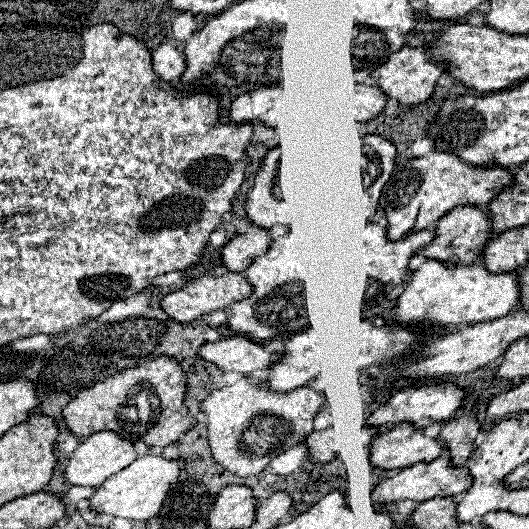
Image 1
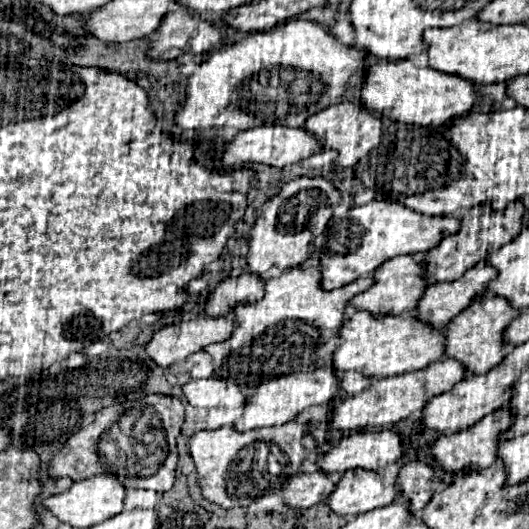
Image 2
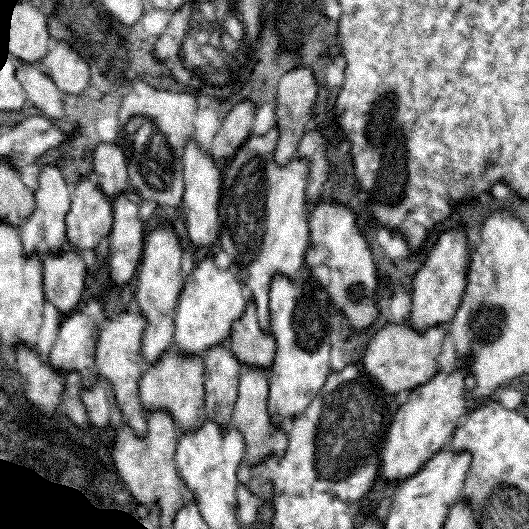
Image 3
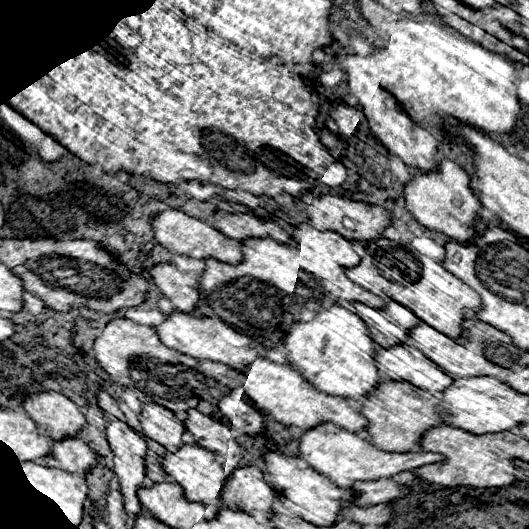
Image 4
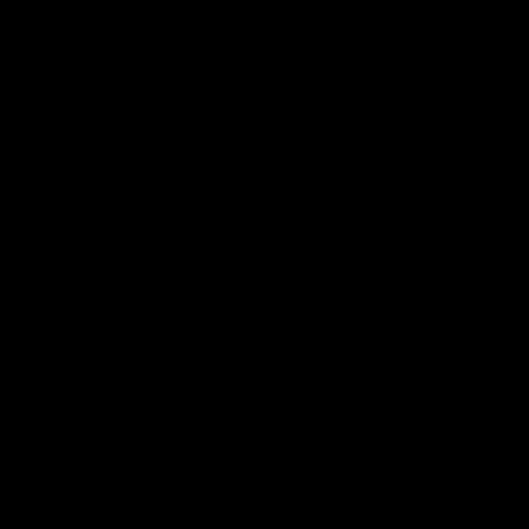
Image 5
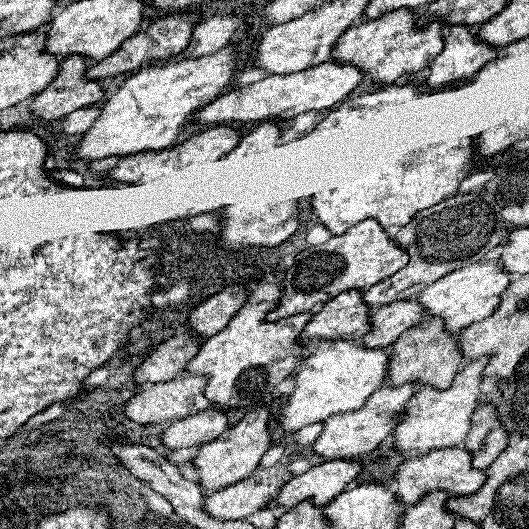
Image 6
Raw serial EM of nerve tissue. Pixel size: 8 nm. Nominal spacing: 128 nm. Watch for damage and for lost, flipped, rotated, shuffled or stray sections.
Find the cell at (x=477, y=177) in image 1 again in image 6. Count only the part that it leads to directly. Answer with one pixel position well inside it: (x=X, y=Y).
(x=360, y=259)

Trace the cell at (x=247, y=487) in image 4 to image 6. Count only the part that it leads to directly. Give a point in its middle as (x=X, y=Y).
(x=428, y=520)

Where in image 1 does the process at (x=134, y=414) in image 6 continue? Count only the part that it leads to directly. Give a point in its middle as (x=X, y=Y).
(x=201, y=297)

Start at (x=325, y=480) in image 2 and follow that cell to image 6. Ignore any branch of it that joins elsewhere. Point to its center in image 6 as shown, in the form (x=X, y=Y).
(x=301, y=522)

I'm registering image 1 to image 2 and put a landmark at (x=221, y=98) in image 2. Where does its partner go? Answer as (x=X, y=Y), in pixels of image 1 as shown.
(x=204, y=63)

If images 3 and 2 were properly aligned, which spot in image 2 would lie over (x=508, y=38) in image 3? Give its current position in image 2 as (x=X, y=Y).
(x=0, y=184)

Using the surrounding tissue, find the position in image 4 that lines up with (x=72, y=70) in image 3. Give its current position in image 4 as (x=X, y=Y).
(x=80, y=417)

